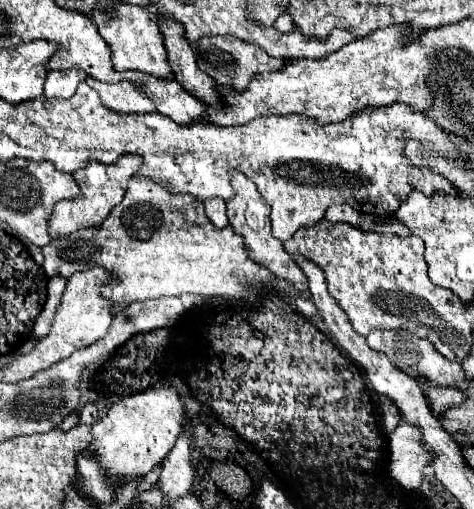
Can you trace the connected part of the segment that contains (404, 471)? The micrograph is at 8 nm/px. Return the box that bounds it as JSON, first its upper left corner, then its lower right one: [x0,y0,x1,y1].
[387,422,429,492]

